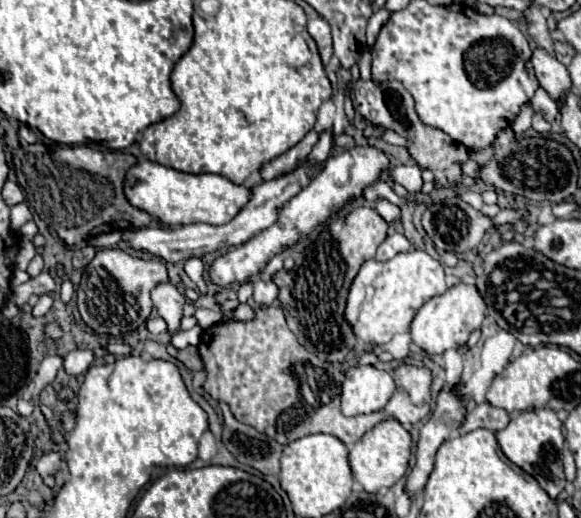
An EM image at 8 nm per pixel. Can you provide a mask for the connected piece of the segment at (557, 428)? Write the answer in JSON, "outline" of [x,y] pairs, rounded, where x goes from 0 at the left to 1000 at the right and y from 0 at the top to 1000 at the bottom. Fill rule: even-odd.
{"outline":[[[924,790],[890,797],[869,828],[855,836],[855,851],[862,871],[876,890],[893,898],[900,909],[917,917],[931,940],[955,963],[972,944],[972,913],[969,913],[969,817],[962,813],[952,790]]]}

